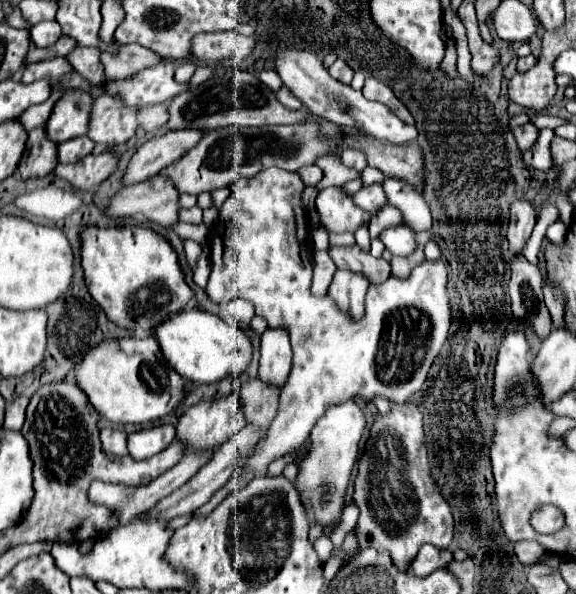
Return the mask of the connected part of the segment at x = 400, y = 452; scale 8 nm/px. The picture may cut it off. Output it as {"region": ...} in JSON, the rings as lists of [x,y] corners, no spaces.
{"region":[[[393,403],[389,413],[379,413],[375,423],[371,425],[369,439],[365,443],[365,451],[357,463],[353,503],[359,507],[359,519],[355,525],[355,535],[359,543],[359,551],[365,547],[373,547],[377,551],[387,551],[393,565],[399,571],[409,571],[417,551],[421,545],[431,543],[439,549],[447,549],[453,539],[453,515],[437,485],[431,479],[431,469],[427,461],[425,447],[425,431],[423,431],[423,415],[413,403]]]}

